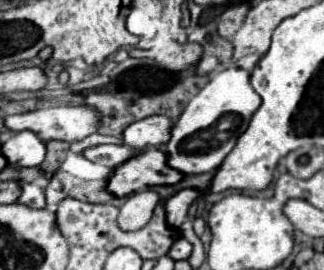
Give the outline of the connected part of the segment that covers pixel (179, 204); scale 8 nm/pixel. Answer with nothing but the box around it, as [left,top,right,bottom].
[165,189,201,229]

